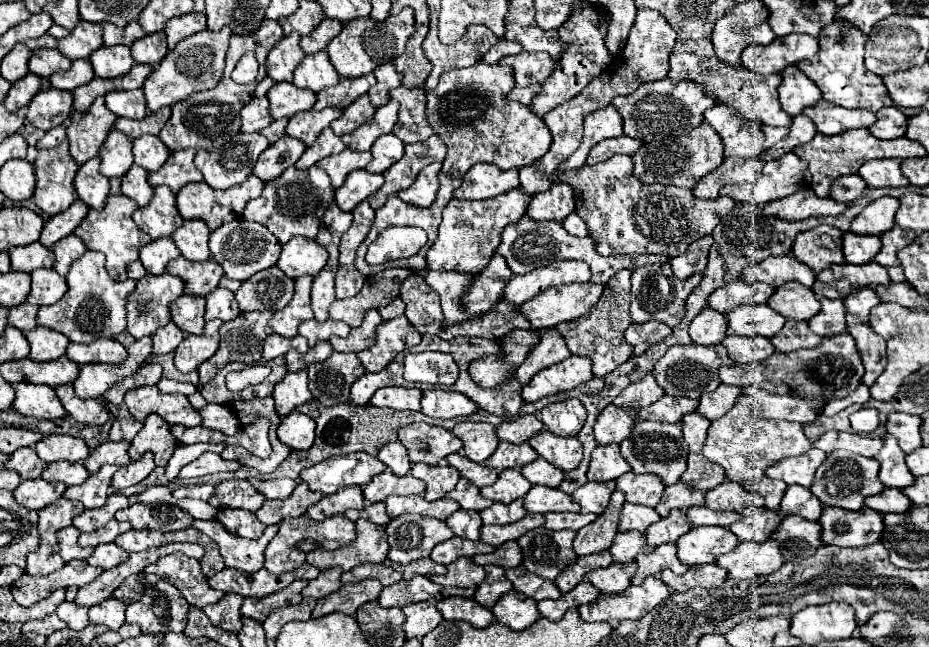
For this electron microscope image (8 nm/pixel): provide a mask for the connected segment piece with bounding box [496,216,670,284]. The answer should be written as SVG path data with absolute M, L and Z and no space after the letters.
M522 216L518 222L508 224L502 232L502 242L496 248L496 252L500 256L504 256L504 260L508 262L508 268L514 274L526 274L534 268L540 266L548 266L554 260L582 260L590 266L592 270L592 282L594 284L606 284L618 270L622 268L640 268L646 264L666 264L670 262L670 256L654 256L654 254L638 254L634 260L630 254L620 254L620 256L600 256L594 250L594 242L592 238L580 238L580 236L572 236L564 230L564 226L560 222L534 222L528 216Z

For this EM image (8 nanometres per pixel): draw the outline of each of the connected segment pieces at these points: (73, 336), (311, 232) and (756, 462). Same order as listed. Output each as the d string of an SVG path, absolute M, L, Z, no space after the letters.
M86 252L78 258L66 276L68 292L64 298L52 306L42 306L38 310L36 322L38 326L46 326L62 332L70 338L70 342L94 342L100 338L116 338L126 328L126 296L134 290L134 280L116 282L108 276L104 268L102 252Z
M292 166L274 182L266 182L262 196L250 200L242 216L246 220L264 224L280 240L280 244L286 244L292 236L316 238L322 222L322 214L332 200L334 200L334 192L330 188L330 180L326 172L322 172L318 166L312 166L308 170L296 170Z
M741 391L740 398L728 410L724 416L716 418L710 428L708 428L708 440L702 448L702 454L720 464L726 470L726 478L732 482L738 482L742 488L748 492L756 492L764 498L764 506L770 510L778 510L780 498L786 492L786 484L774 482L766 478L766 468L770 464L778 464L778 460L788 458L788 456L800 456L806 454L812 444L802 432L800 424L786 422L786 420L764 420L758 418L760 412L760 402L756 396L744 396Z

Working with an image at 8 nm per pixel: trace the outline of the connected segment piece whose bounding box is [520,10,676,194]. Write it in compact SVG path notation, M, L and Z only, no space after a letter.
M638 10L638 16L636 16L636 22L634 22L634 26L630 30L628 42L620 50L620 54L614 56L610 68L606 68L606 72L602 72L596 80L592 80L578 96L574 96L566 104L562 104L556 110L552 110L552 112L546 114L544 122L546 122L548 130L552 132L552 146L542 156L542 160L538 160L536 164L530 164L530 166L526 166L526 168L520 170L520 184L522 184L522 188L524 188L526 194L544 192L544 190L550 188L548 176L580 144L580 138L582 138L582 120L584 120L586 114L590 114L594 110L600 110L600 108L606 108L612 102L614 96L634 94L636 88L640 84L644 84L644 82L666 78L666 74L668 74L668 56L670 56L670 52L674 48L674 40L676 40L676 32L670 28L670 24L666 24L666 20L662 18L660 12Z

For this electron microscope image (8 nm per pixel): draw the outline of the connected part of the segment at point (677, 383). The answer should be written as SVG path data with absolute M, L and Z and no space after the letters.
M700 344L672 346L664 354L664 358L658 360L658 364L656 364L652 374L658 380L658 384L666 390L666 394L698 398L702 392L710 392L710 390L720 386L718 368L724 365L732 366L734 362L728 358L726 348L722 344L716 344L716 346L700 346Z

